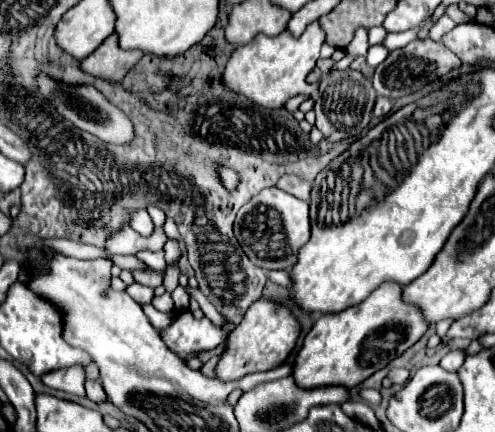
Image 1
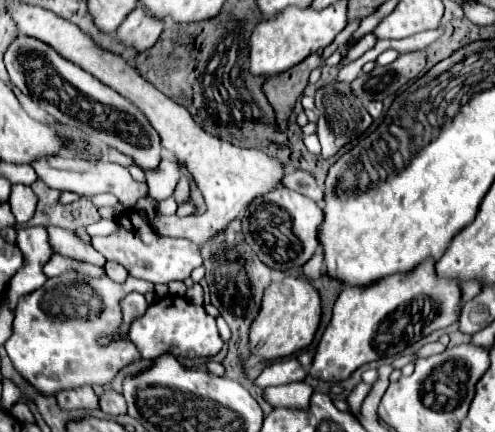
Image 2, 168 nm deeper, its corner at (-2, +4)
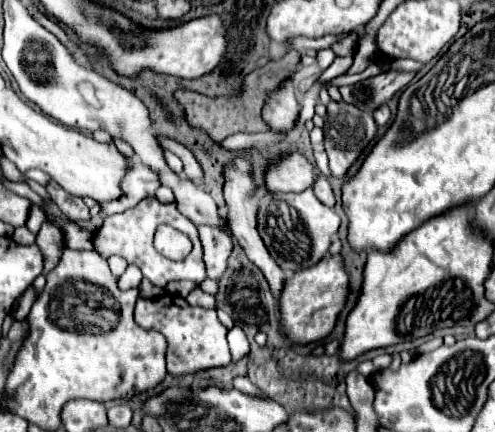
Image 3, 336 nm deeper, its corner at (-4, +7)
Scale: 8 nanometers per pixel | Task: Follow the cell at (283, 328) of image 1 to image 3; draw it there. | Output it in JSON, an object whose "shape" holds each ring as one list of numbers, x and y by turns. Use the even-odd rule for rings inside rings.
{"shape":[[332,255,328,259,322,259,314,267,294,273,294,277,286,281,286,287,278,305,280,331,294,343,322,341,332,333,338,321,338,315,346,305,348,293,350,293,350,277,344,267,344,259,340,255]]}

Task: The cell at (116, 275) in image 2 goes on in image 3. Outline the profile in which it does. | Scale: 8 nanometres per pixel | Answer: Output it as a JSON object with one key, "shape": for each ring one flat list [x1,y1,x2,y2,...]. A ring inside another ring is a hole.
{"shape":[[129,264,125,272,118,279,118,287,120,289,130,289,138,287,143,275,138,266]]}

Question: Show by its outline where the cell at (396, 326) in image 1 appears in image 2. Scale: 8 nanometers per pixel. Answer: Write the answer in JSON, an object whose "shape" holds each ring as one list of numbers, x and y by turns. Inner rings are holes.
{"shape":[[432,260,412,272,386,276,386,280,378,280,370,288,342,288,308,374,318,380,342,382,372,360,398,356,430,332,454,324,458,320,458,300,458,284,438,278]]}

